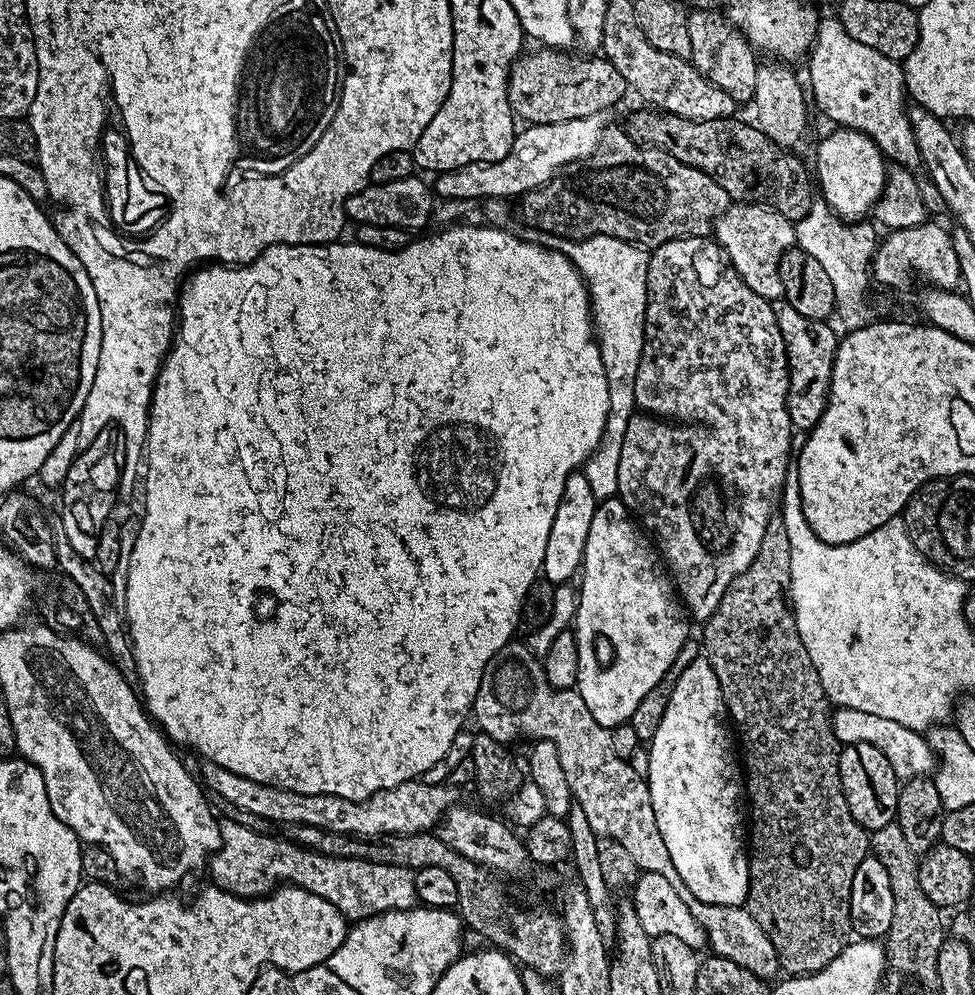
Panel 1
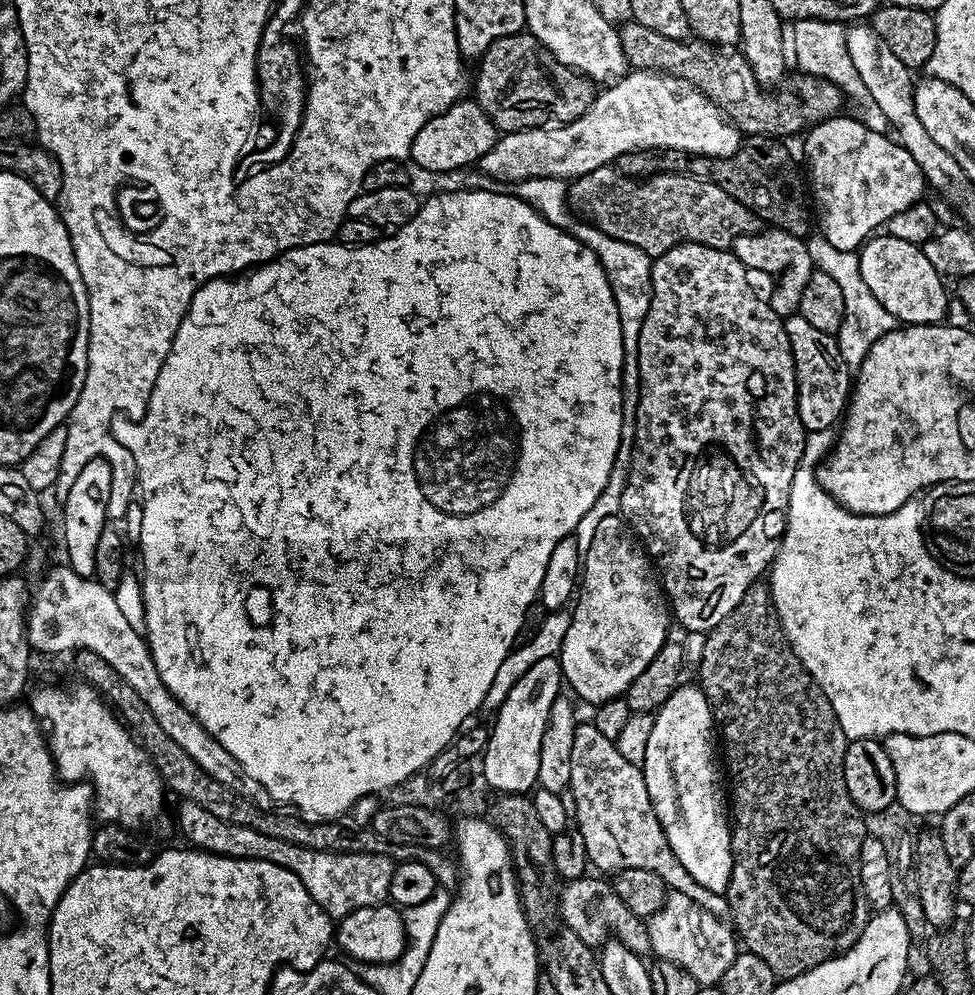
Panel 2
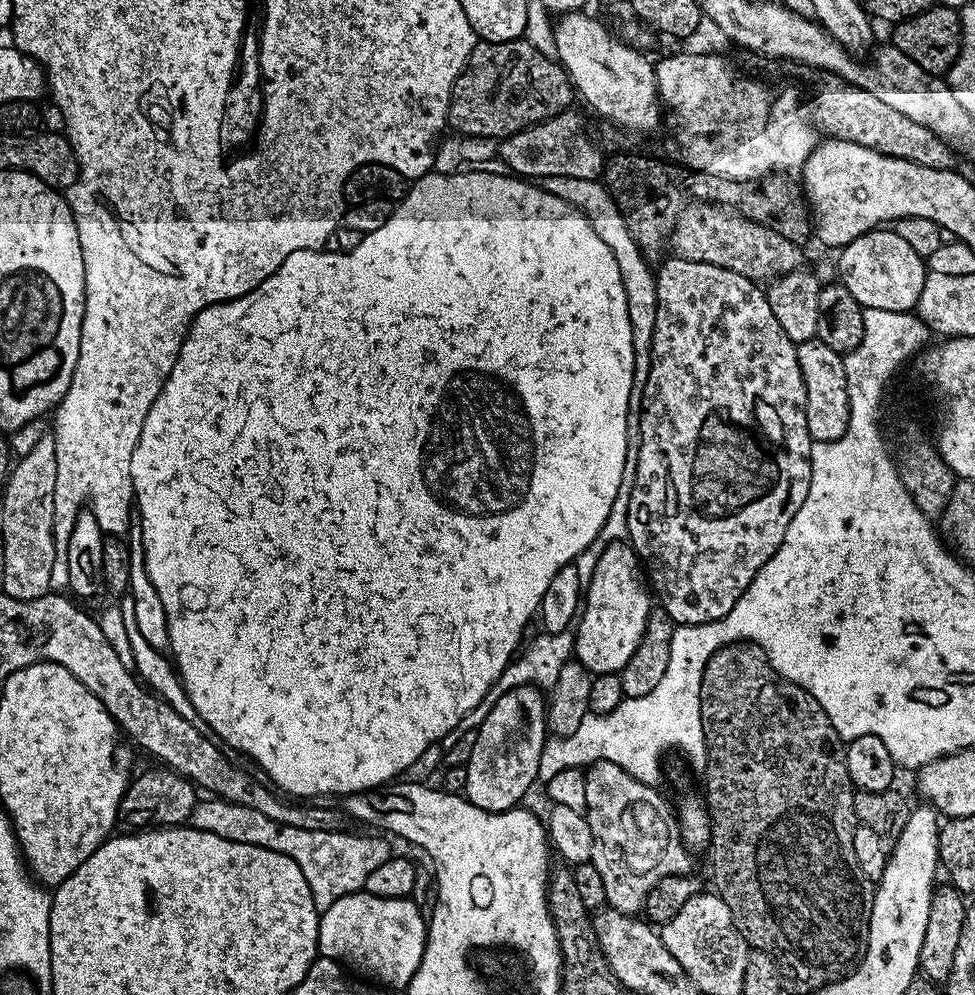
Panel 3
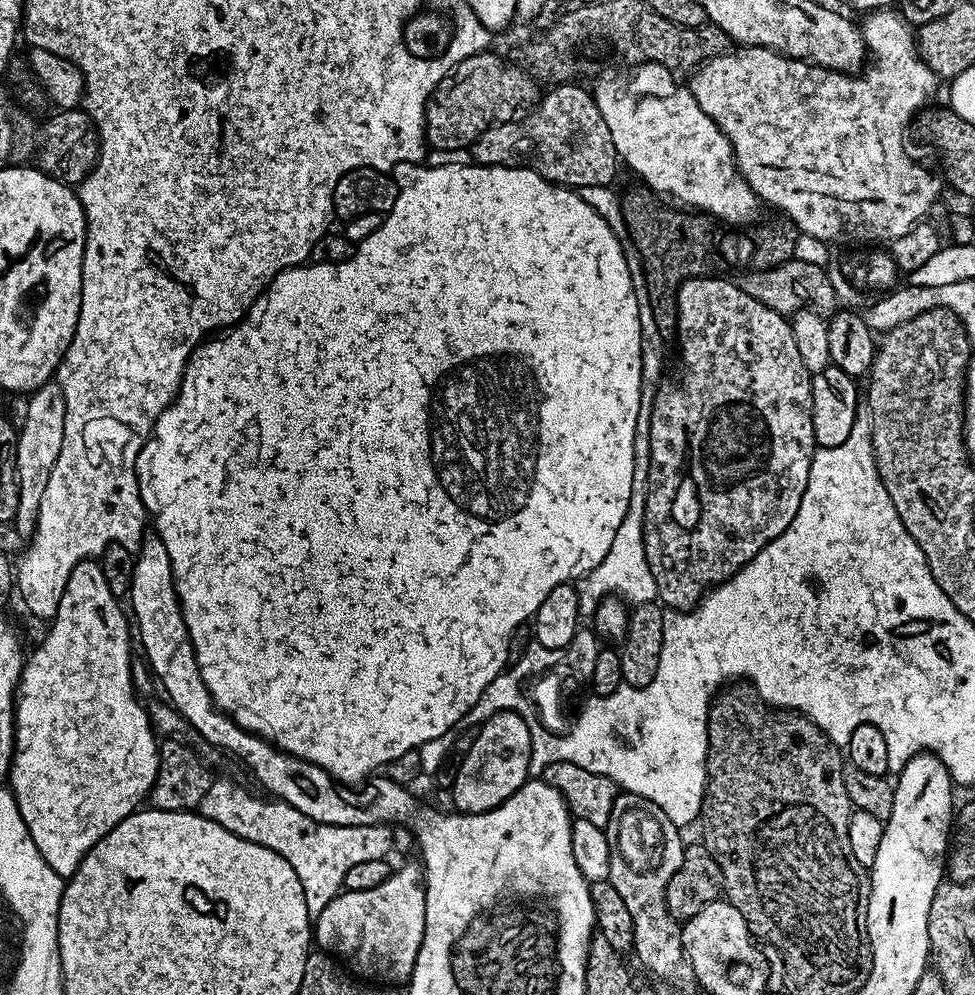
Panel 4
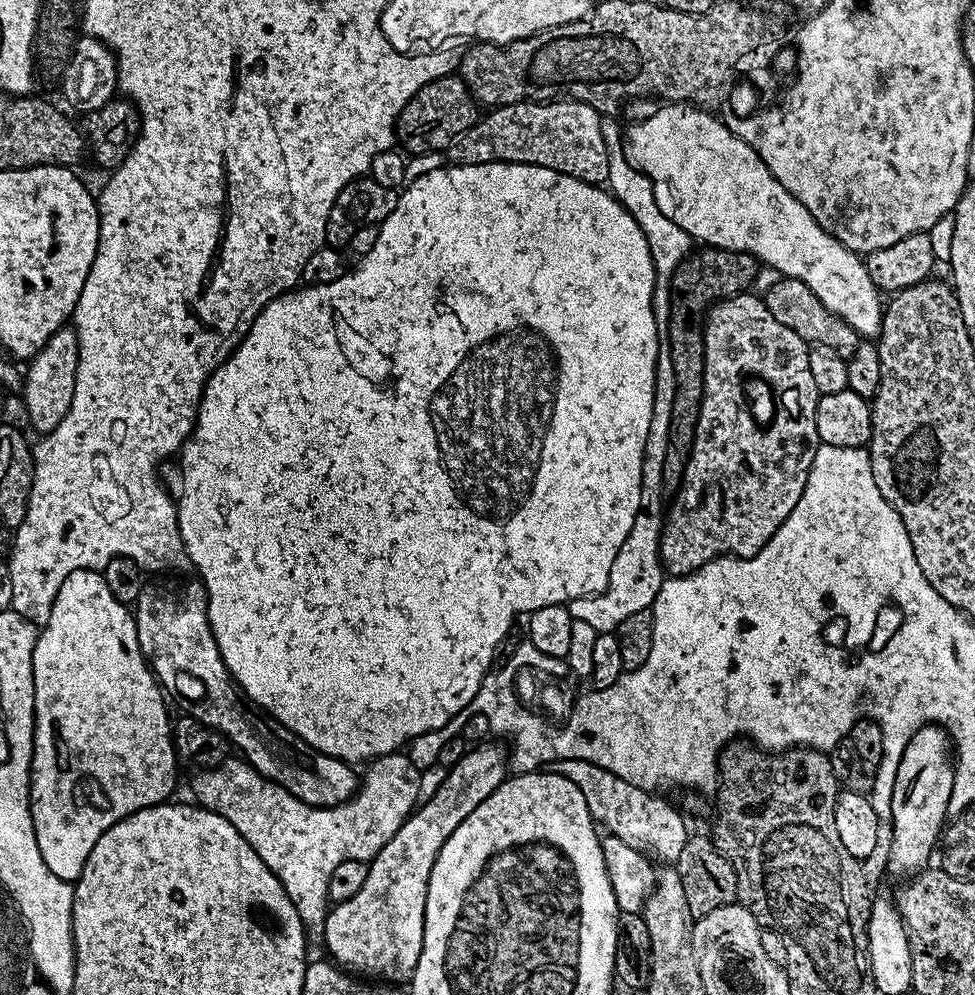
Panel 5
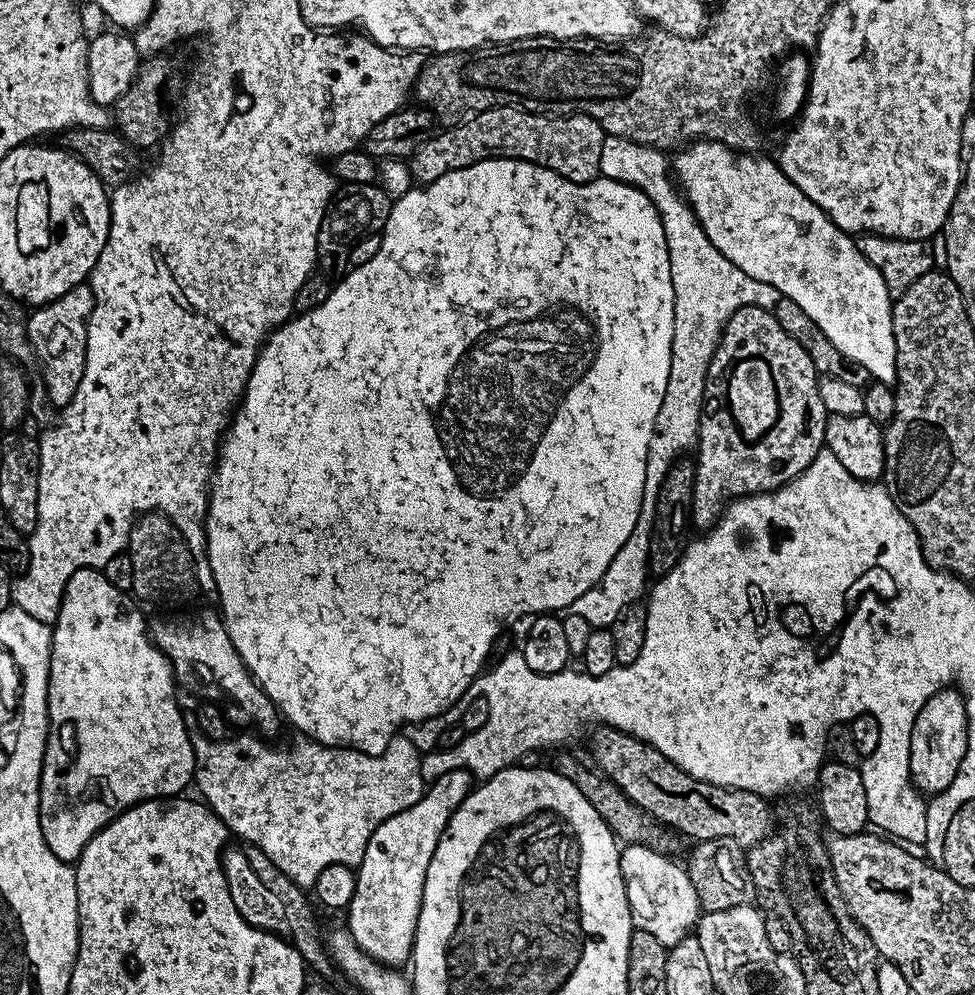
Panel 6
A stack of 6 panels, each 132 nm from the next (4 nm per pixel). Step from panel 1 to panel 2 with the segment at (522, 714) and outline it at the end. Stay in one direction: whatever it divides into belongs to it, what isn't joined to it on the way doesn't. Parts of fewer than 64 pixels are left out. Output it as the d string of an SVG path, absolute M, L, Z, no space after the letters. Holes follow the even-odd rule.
M591 722L577 723L568 786L577 807L574 824L582 834L582 842L586 842L586 854L593 869L601 868L601 873L612 874L622 868L645 868L654 870L654 874L663 878L669 889L689 894L701 891L698 882L694 882L694 878L690 878L690 874L686 874L686 866L682 866L682 862L678 862L674 850L670 850L670 846L666 842L666 834L654 814L654 806L650 802L650 794L646 790L641 765L631 764L616 749L615 740L598 734L598 730Z

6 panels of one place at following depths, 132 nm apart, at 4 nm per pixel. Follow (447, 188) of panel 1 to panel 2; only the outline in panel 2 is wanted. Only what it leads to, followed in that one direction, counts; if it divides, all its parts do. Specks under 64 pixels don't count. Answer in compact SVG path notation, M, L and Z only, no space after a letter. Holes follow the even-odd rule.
M632 70L623 78L609 83L608 88L597 95L586 114L563 126L527 128L521 132L505 132L497 139L492 149L478 161L479 171L491 176L497 182L515 182L534 179L537 176L571 181L578 176L590 174L604 165L611 165L622 154L637 150L663 150L672 148L676 152L687 152L694 156L715 158L735 157L742 143L742 133L729 122L720 107L713 100L707 100L697 88L685 80L662 72Z

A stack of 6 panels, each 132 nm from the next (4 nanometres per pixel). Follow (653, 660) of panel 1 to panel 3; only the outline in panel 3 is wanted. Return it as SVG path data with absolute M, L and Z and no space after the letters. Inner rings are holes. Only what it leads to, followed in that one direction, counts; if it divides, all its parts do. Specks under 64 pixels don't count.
M609 543L602 550L587 584L582 596L582 611L574 628L575 659L592 674L619 673L626 662L630 662L630 654L638 650L646 630L646 618L654 607L653 601L648 601L649 585L642 579L642 561L627 543Z

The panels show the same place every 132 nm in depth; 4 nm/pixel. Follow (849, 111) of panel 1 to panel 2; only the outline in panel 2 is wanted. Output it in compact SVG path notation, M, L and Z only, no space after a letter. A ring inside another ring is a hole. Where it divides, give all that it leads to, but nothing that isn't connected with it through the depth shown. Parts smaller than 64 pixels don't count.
M802 19L793 23L790 32L790 46L794 48L794 58L803 75L820 77L828 80L830 83L838 86L845 99L852 101L859 107L856 116L864 125L869 126L870 130L876 133L886 134L889 131L889 124L886 116L880 110L880 107L874 102L870 92L858 75L848 48L846 46L846 28L834 20L820 19Z

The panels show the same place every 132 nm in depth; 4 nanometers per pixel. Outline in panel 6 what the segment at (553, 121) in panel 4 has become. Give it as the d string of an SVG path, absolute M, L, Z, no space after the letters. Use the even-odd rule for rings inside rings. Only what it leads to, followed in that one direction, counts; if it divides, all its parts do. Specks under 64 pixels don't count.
M491 108L476 116L471 116L469 120L463 120L461 124L453 124L443 130L445 132L440 132L437 136L429 135L410 157L411 174L417 185L429 184L442 178L442 174L450 170L462 170L466 166L474 166L483 160L525 160L542 166L546 170L554 170L554 174L579 184L585 184L600 176L602 142L606 133L602 130L602 126L598 126L598 122L594 122L594 118L589 116L575 114L554 116L526 112L523 108Z

